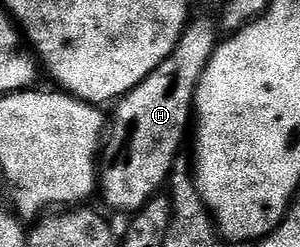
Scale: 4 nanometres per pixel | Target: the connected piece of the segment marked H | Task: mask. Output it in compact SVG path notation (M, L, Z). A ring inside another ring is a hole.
M192 19L179 39L179 45L157 66L155 72L150 72L143 81L131 92L127 92L114 105L115 113L109 116L109 127L101 144L101 155L97 161L99 169L98 195L111 208L119 212L135 214L142 210L155 196L160 195L159 188L171 179L171 170L180 155L179 147L183 144L183 131L188 131L193 120L195 107L195 91L201 82L201 74L205 66L209 66L216 44L220 43L221 32L211 20Z

